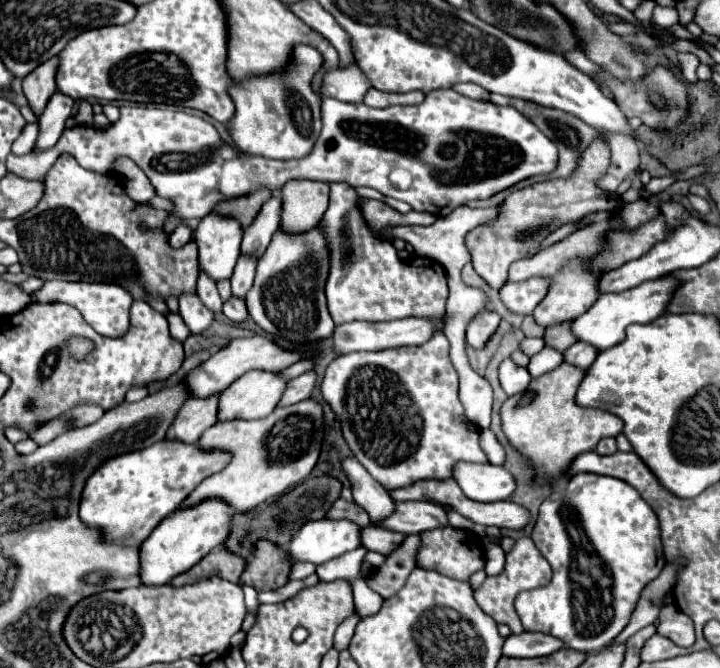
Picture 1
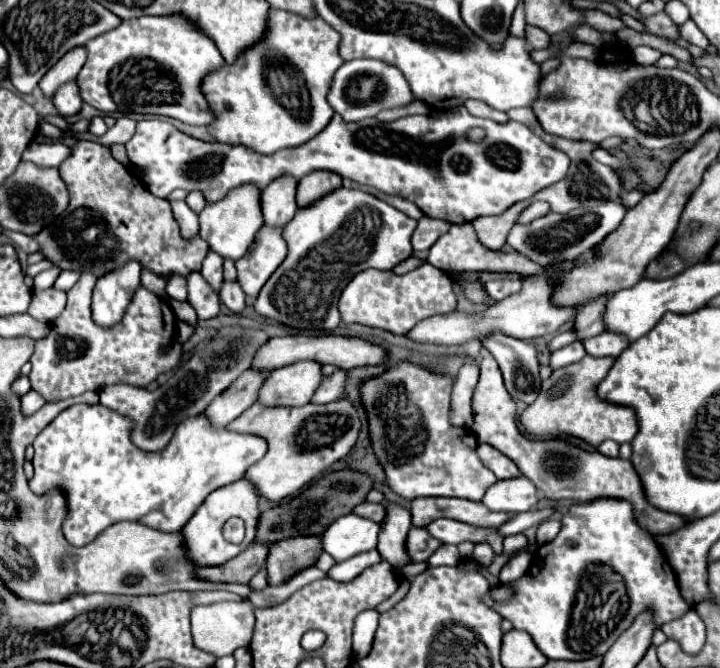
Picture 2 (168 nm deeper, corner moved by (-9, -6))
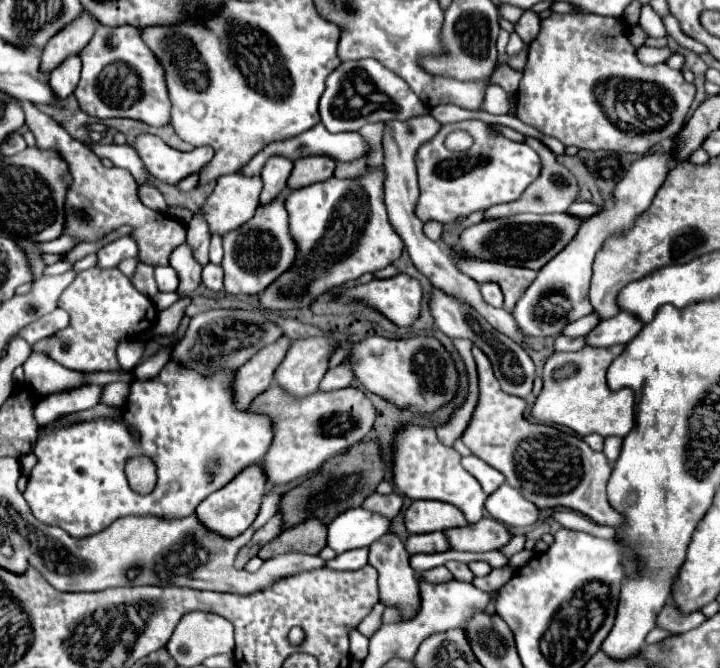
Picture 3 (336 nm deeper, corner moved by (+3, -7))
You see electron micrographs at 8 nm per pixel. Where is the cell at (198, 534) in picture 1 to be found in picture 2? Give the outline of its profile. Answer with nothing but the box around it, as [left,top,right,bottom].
[182,479,260,565]

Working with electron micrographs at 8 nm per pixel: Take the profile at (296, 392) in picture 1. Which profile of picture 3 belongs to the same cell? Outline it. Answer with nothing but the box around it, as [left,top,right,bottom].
[320,364,354,392]

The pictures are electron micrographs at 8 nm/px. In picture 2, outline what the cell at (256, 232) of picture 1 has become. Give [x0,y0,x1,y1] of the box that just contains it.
[262,179,296,227]

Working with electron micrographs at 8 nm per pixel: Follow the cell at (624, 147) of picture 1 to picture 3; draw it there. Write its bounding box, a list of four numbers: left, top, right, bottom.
[484,136,580,220]

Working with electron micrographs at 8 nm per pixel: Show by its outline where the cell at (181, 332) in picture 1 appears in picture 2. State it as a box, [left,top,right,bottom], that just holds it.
[168,299,196,325]

